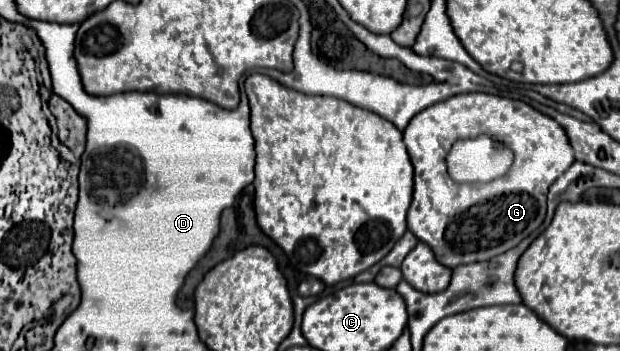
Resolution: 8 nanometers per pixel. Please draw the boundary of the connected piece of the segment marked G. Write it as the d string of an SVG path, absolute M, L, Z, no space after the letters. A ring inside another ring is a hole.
M462 93L446 101L434 103L432 107L426 107L424 111L420 111L420 115L412 117L408 127L404 129L404 143L408 147L410 161L414 165L414 197L406 219L408 231L412 231L418 241L426 243L434 251L438 263L450 269L464 263L488 261L496 255L502 255L508 249L516 247L532 231L536 231L546 215L548 187L574 163L570 141L564 129L554 119L538 113L536 109L532 109L522 101L514 101L498 95L486 95L486 93Z

